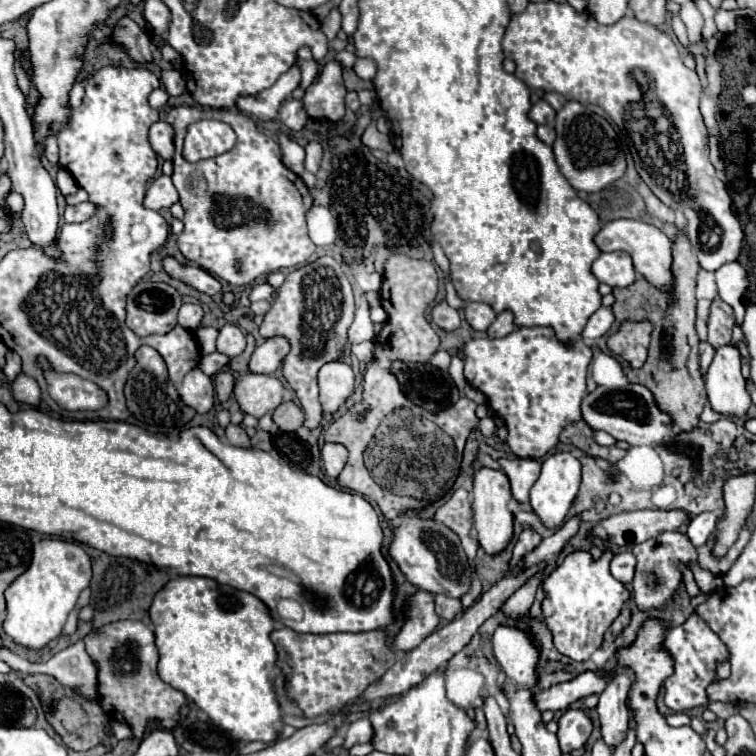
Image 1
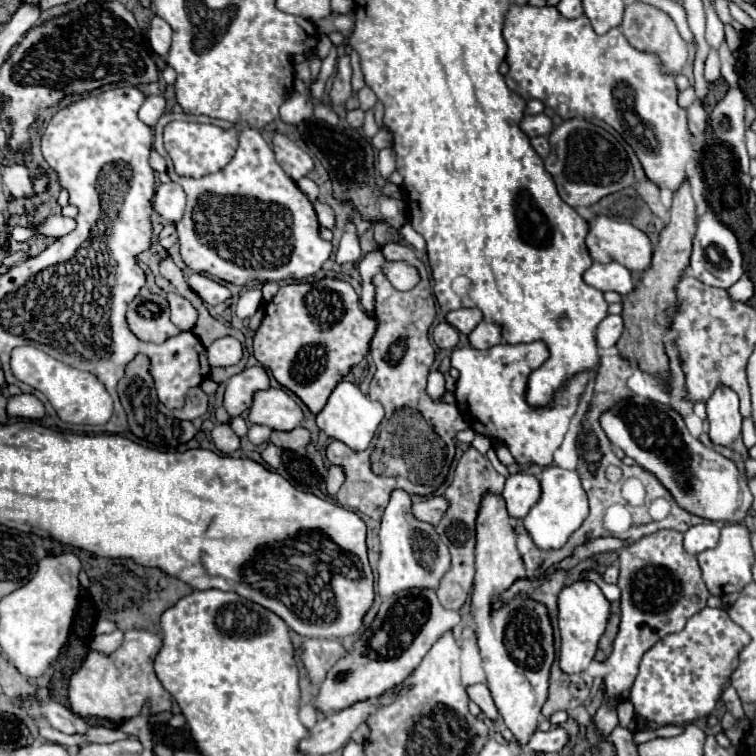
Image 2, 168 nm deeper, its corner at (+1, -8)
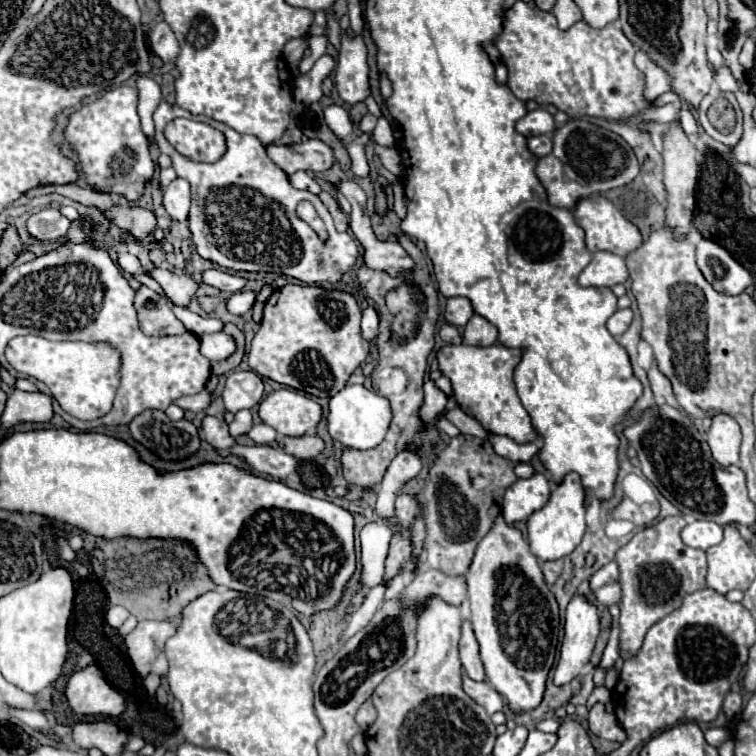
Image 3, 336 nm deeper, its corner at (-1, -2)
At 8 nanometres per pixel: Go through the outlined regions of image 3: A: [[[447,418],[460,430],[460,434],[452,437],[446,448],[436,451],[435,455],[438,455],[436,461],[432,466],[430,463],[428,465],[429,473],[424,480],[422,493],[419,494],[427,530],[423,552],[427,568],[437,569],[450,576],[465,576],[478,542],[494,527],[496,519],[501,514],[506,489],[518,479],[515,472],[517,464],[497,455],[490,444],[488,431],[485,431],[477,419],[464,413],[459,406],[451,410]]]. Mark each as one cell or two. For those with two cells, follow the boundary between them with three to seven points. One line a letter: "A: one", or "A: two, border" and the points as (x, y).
A: two, border (460, 433), (463, 432), (480, 438), (488, 438)

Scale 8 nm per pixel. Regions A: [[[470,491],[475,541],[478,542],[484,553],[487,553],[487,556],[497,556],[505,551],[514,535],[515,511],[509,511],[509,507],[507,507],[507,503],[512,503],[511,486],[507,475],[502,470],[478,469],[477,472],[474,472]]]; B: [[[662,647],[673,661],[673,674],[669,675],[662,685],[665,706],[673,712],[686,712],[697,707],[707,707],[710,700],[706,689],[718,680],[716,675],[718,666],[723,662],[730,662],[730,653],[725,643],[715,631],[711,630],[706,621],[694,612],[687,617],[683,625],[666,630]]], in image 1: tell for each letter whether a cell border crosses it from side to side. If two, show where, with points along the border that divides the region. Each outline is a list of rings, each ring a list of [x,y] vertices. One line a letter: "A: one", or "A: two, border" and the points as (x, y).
A: one
B: one

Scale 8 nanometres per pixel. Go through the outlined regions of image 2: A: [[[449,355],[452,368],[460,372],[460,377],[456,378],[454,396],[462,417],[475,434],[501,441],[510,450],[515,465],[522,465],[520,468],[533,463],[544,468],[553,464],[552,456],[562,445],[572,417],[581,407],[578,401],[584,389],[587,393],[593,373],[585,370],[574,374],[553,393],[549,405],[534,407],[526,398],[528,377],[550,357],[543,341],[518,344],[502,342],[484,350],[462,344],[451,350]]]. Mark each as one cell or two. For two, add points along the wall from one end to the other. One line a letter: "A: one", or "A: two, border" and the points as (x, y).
A: one

